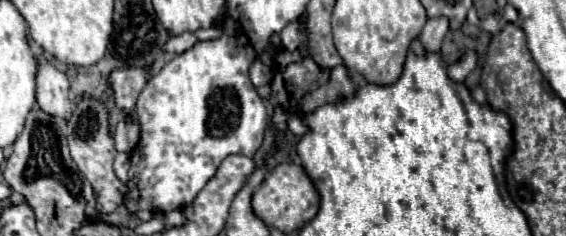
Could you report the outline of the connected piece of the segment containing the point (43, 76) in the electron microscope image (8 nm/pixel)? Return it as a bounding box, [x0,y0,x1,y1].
[36,54,72,122]

